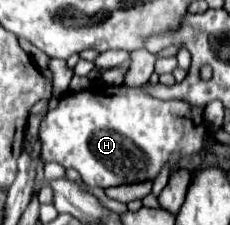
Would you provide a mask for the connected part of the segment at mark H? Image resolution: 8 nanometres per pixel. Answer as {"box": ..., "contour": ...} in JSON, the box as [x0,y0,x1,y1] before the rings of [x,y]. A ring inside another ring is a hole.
{"box":[39,85,207,187],"contour":[[[101,85],[85,91],[65,93],[57,107],[53,107],[39,127],[41,157],[43,161],[61,163],[65,169],[73,167],[89,187],[117,187],[155,181],[165,165],[177,165],[181,157],[193,155],[203,149],[207,127],[205,127],[205,105],[191,105],[187,101],[161,101],[141,89],[127,85]]]}

